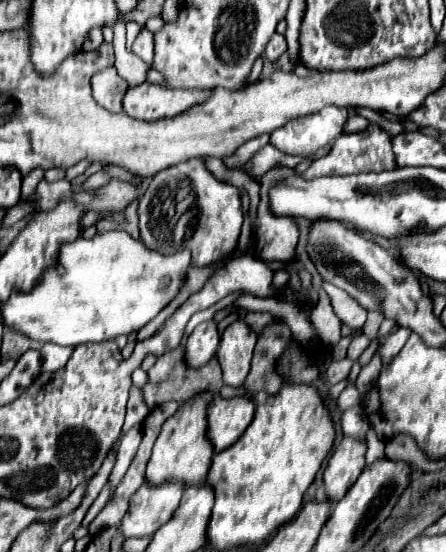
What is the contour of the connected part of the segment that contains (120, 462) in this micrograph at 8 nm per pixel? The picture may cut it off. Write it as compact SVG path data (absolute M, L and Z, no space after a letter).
M134 426L134 428L132 428L130 432L126 432L124 438L122 438L122 444L120 444L120 450L118 450L118 456L116 456L116 466L114 466L112 474L110 474L110 500L112 500L112 494L114 494L116 486L118 486L120 480L124 478L124 474L126 474L126 470L128 470L128 466L130 466L134 454L136 454L136 450L138 450L140 438L142 438L140 426Z

